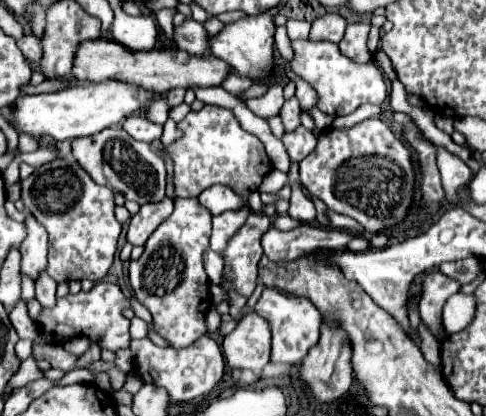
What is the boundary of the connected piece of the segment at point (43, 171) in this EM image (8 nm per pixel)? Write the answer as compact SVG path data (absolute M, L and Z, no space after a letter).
M63 157L37 167L27 179L21 181L21 199L25 209L49 233L49 263L47 273L59 283L69 279L99 281L109 271L121 223L115 219L113 191L97 185L75 157Z

